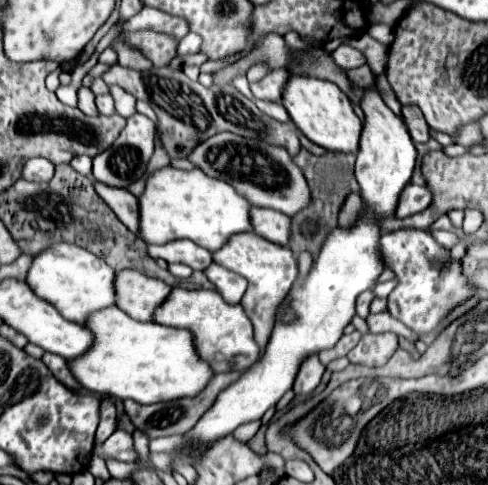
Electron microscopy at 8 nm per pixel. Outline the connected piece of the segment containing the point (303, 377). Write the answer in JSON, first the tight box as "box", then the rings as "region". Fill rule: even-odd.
{"box":[294,356,326,396],"region":[[[314,356],[312,360],[304,362],[304,368],[300,368],[300,376],[296,378],[294,384],[294,394],[296,396],[310,396],[322,382],[322,376],[326,372],[326,366]]]}

